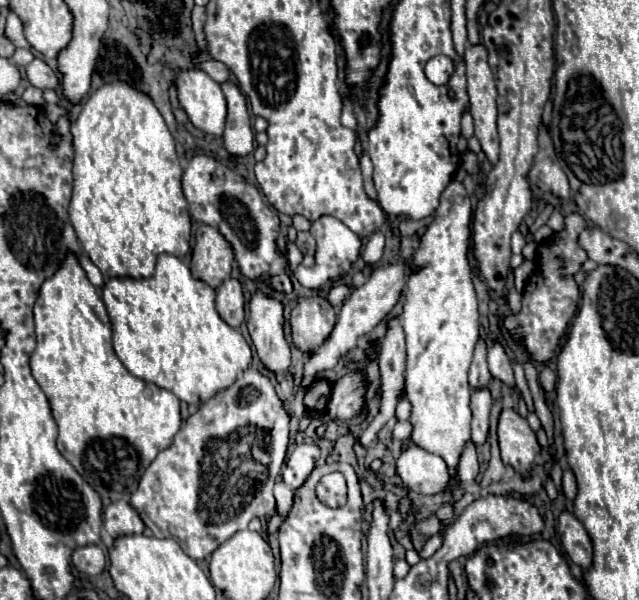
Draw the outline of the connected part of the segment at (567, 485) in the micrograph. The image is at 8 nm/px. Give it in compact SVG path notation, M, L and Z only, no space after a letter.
M564 470L564 474L562 474L562 492L570 500L576 498L576 480L574 480L574 474L570 470Z

